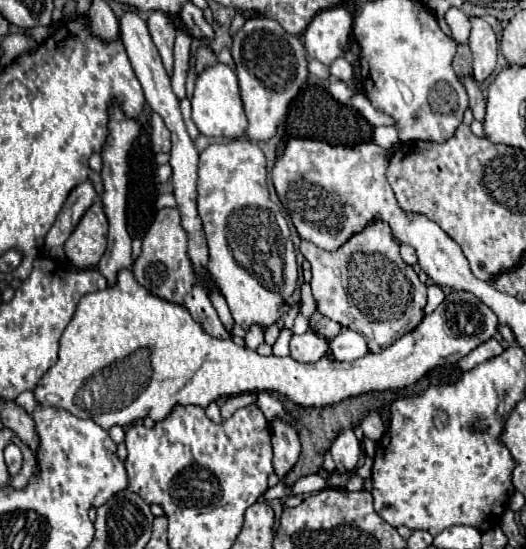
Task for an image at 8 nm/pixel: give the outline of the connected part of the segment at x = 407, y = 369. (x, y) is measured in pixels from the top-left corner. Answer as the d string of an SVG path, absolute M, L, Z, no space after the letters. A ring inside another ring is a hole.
M131 268L119 270L117 282L109 284L105 290L85 294L79 304L73 320L65 328L61 336L61 348L59 348L59 360L53 368L47 370L47 374L41 378L41 382L35 388L35 398L39 405L57 406L69 410L73 416L79 418L91 418L95 424L99 424L103 430L109 430L111 426L129 426L135 420L153 418L155 422L161 422L171 414L175 406L187 406L197 404L201 408L207 408L209 402L215 402L221 396L235 396L243 392L279 392L287 396L291 402L301 406L329 406L337 404L345 398L373 392L373 390L389 390L389 388L405 388L413 382L417 382L427 370L435 366L445 364L457 364L461 358L465 358L471 350L475 350L481 342L489 340L497 332L498 318L469 292L451 292L445 296L445 300L437 306L437 310L431 316L425 316L417 328L401 336L395 344L389 348L373 354L365 354L359 360L353 362L329 362L327 358L321 358L313 364L303 364L287 358L277 356L259 356L257 352L249 348L239 348L233 340L219 340L209 336L203 326L191 316L187 306L167 302L165 298L159 298L139 286L135 282L135 276L131 274ZM50 394L56 394L58 400L52 404Z

